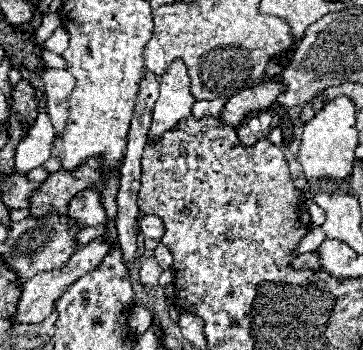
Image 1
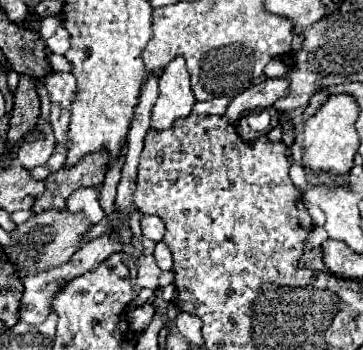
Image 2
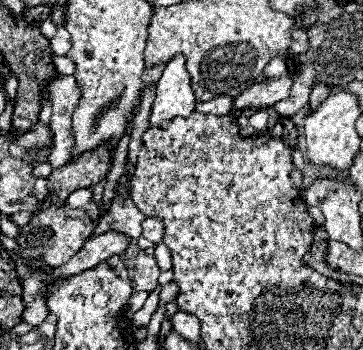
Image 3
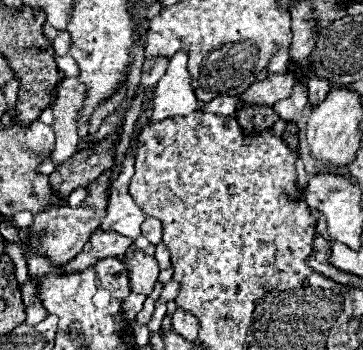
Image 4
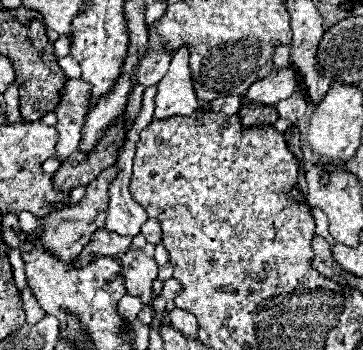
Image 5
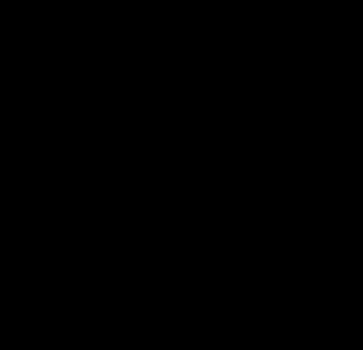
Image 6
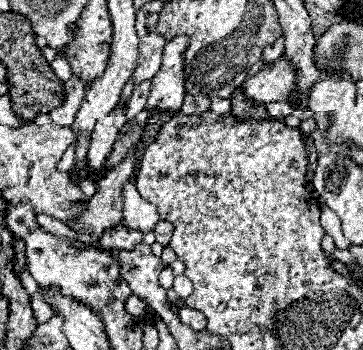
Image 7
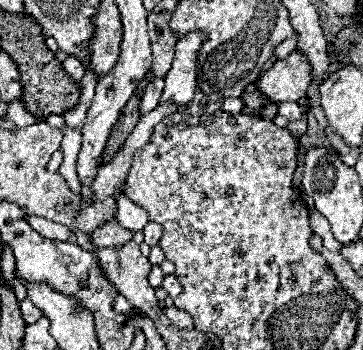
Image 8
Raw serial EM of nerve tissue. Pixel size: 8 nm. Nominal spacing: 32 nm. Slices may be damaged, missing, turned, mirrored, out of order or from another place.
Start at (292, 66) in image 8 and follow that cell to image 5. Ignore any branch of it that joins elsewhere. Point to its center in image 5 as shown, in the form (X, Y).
(277, 86)

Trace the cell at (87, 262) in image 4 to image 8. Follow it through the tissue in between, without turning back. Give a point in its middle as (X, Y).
(110, 236)

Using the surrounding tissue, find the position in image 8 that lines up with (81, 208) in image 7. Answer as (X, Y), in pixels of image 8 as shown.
(70, 209)

